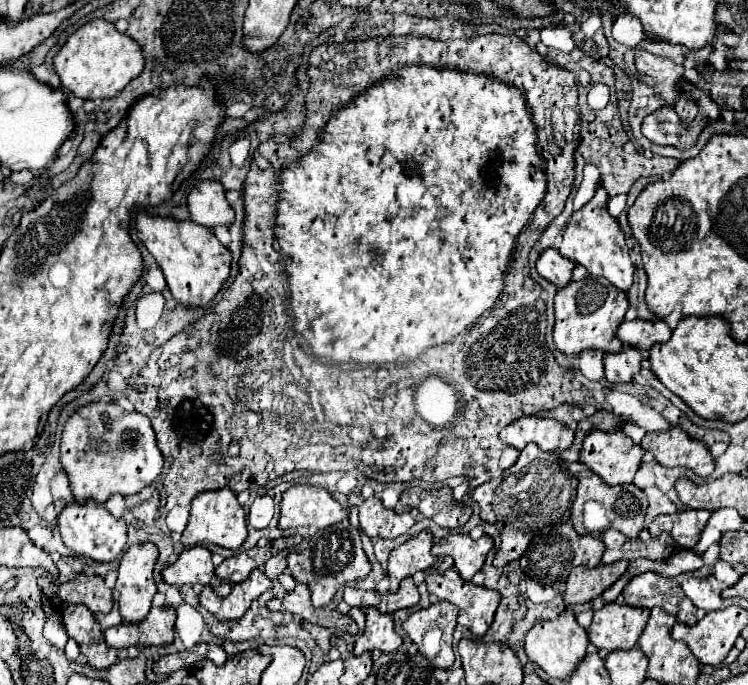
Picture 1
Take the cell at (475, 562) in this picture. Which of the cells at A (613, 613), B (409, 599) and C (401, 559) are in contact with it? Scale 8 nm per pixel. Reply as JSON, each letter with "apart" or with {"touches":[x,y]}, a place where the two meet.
{"A":"apart","B":"apart","C":{"touches":[442,556]}}

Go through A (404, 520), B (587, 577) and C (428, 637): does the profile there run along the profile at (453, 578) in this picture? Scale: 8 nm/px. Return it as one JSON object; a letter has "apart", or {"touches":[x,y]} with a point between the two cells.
{"A":"apart","B":"apart","C":{"touches":[450,603]}}

